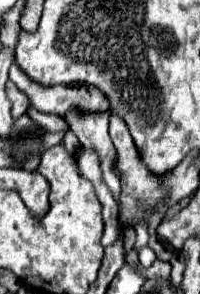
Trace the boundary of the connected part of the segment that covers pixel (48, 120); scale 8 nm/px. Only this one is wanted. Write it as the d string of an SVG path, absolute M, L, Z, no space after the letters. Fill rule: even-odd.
M28 105L26 115L28 115L34 123L44 125L48 133L54 133L54 131L66 131L66 129L68 129L68 125L66 125L66 123L64 123L58 115L52 115L52 113L42 113L42 111L34 109L32 105Z

